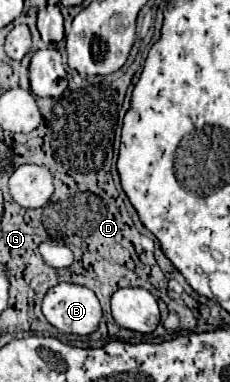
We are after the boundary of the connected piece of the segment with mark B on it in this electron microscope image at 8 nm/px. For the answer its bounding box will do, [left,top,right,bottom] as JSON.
[43,284,103,336]

